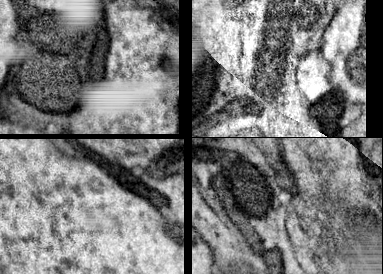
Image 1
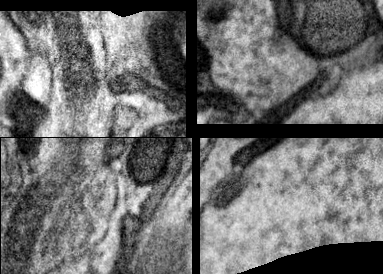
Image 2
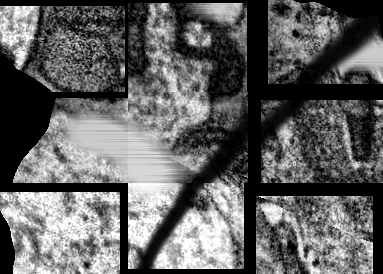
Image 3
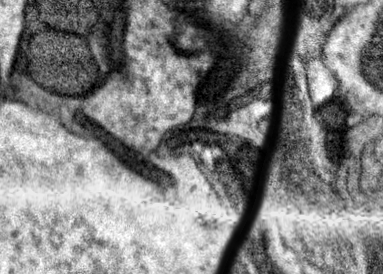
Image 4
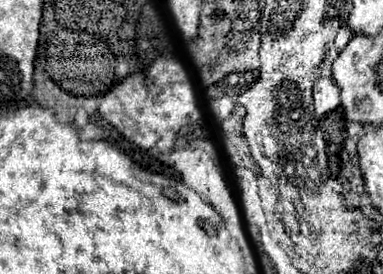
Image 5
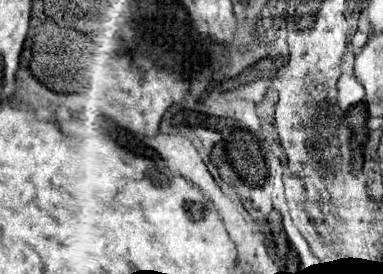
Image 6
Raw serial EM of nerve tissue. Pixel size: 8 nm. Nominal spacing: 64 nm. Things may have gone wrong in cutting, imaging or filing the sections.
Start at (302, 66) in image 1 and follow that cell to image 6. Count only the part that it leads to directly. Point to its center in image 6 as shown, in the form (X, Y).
(351, 93)

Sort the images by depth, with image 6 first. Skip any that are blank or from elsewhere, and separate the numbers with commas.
6, 5, 3, 4, 2, 1

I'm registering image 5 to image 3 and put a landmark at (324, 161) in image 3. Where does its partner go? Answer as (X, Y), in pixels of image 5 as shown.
(303, 179)

